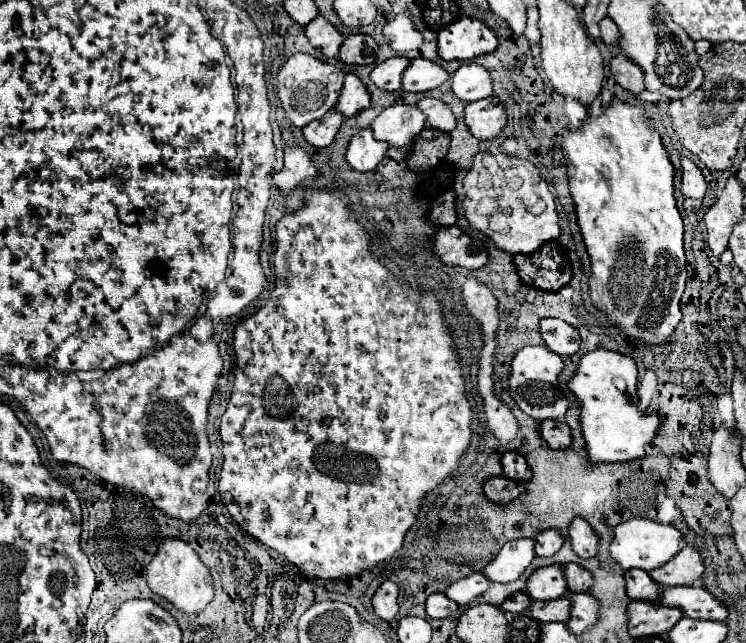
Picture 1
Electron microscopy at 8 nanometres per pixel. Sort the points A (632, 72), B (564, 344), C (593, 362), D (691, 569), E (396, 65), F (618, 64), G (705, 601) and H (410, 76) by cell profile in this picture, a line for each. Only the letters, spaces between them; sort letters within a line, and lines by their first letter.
A F
B
C
D
E
G
H

